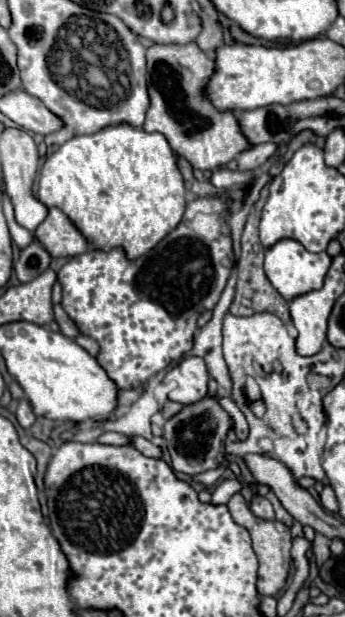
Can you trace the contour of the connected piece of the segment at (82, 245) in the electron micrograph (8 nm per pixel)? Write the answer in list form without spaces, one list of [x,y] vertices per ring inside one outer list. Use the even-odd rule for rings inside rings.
[[[48,207],[44,223],[34,231],[34,239],[52,257],[74,257],[88,249],[86,239],[72,225],[72,221],[56,207]]]

